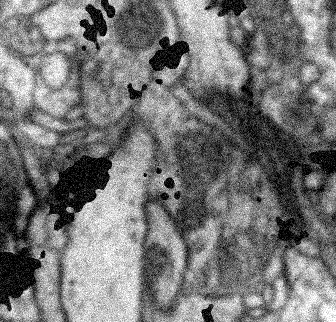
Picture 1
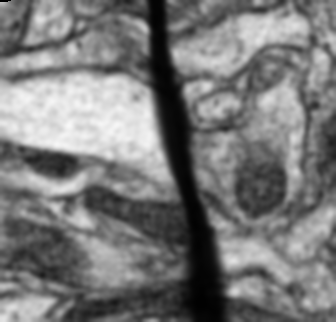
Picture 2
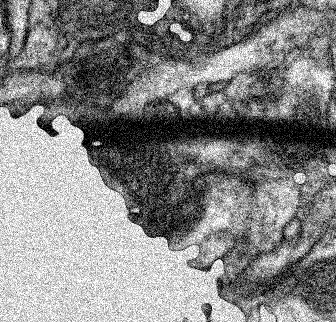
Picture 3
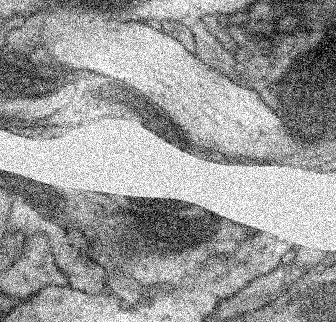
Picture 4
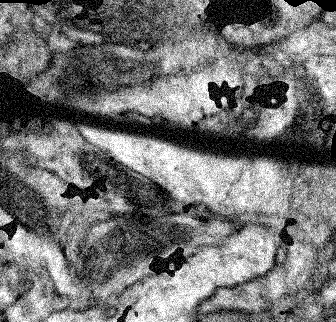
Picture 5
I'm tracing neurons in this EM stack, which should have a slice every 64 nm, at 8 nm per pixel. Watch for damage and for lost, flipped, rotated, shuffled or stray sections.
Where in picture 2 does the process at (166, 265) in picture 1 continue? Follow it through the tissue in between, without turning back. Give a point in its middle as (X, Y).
(68, 177)

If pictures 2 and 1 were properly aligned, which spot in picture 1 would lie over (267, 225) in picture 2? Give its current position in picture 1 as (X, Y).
(169, 9)

